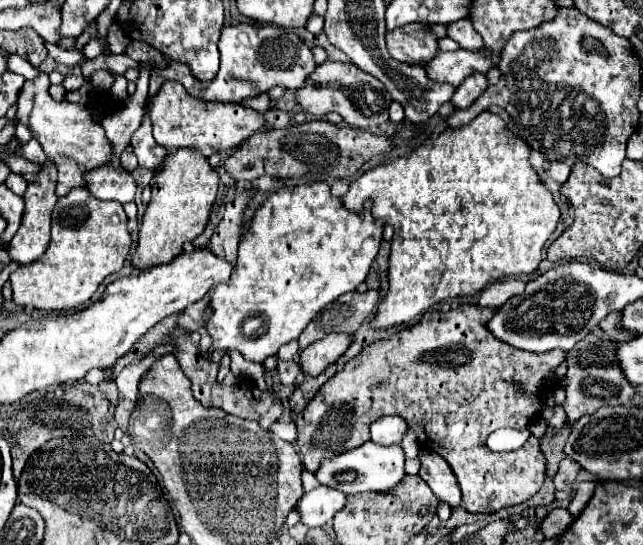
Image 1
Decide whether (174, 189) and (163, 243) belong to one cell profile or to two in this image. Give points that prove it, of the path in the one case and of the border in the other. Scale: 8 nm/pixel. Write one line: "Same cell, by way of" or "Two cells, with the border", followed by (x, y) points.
Same cell, by way of (166, 217)

